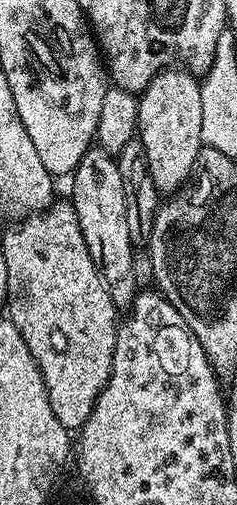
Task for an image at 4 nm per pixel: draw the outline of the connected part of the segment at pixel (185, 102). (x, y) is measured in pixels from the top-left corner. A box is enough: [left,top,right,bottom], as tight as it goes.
[137,68,203,195]

